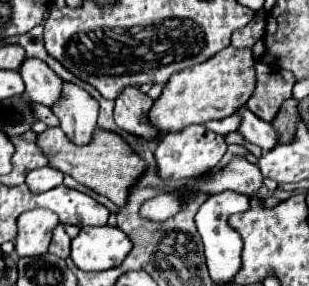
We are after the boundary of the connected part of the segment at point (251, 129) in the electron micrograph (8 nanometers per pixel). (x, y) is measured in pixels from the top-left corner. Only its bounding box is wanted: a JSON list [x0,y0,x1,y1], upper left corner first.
[234,106,278,150]

